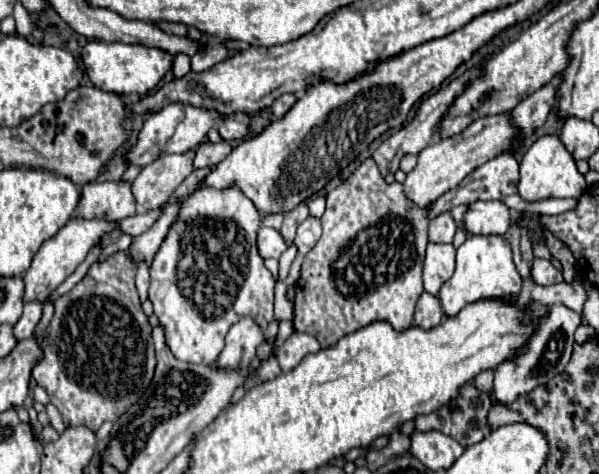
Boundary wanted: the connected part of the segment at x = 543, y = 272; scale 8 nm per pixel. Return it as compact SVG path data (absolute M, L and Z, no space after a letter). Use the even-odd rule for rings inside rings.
M536 258L534 264L532 264L532 280L534 280L536 284L550 286L550 284L562 282L564 278L562 278L562 272L552 266L550 260L538 260L538 258Z

